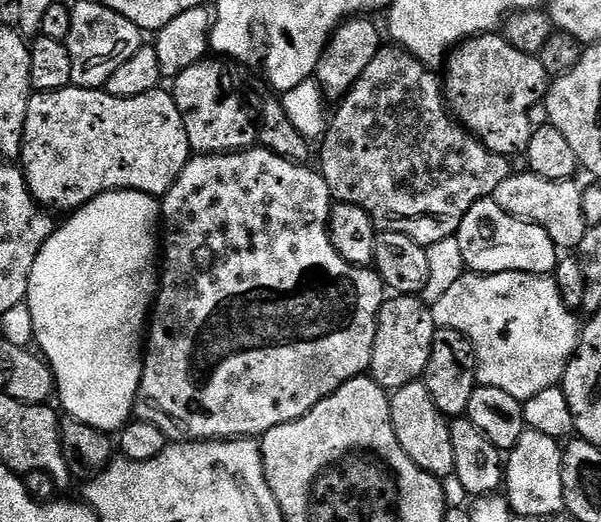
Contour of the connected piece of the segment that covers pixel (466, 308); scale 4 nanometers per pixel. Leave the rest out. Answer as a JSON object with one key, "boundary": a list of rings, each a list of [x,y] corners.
{"boundary":[[[501,272],[491,276],[465,274],[433,306],[437,327],[451,328],[466,336],[474,347],[474,361],[478,363],[478,383],[481,386],[496,386],[512,398],[526,401],[540,390],[555,387],[561,381],[566,363],[578,349],[580,320],[566,307],[560,298],[553,275],[537,276],[527,272]]]}

